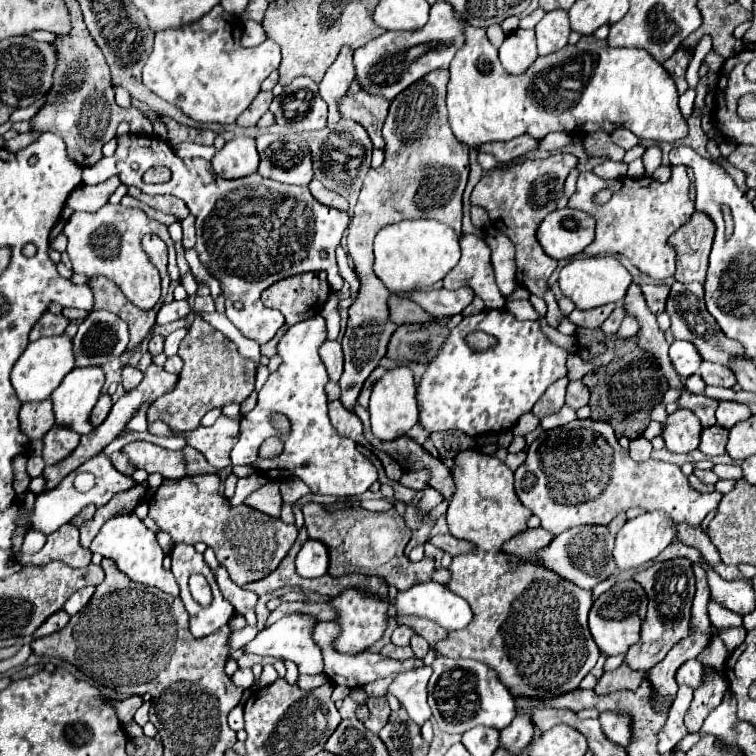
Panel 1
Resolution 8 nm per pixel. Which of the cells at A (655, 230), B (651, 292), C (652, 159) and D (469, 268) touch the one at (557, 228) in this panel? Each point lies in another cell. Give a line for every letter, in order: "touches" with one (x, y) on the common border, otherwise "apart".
A: touches (593, 219)
B: apart
C: apart
D: apart

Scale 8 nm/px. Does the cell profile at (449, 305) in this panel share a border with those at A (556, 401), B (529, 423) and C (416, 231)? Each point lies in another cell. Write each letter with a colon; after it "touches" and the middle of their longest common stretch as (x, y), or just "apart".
A: apart
B: apart
C: touches (422, 288)

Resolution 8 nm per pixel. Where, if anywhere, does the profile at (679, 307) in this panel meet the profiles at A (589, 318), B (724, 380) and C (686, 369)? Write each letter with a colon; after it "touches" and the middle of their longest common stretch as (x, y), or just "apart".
A: apart
B: touches (716, 362)
C: touches (693, 345)

